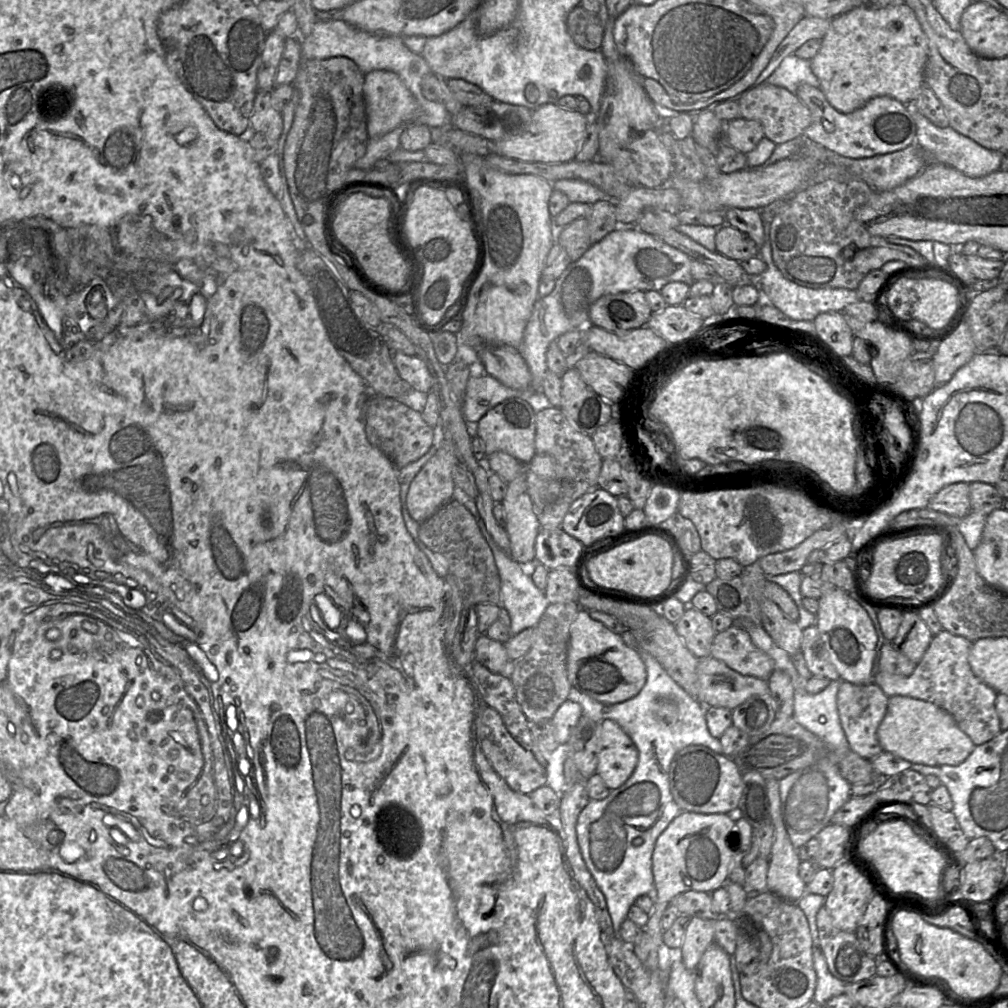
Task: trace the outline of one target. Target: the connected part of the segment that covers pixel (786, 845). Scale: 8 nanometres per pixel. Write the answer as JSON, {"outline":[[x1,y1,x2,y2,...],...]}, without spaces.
{"outline":[[774,778,765,780,772,824,775,828,775,841,767,872,767,890,785,900,797,902,807,892,807,885,799,876,801,859,783,823,779,780]]}

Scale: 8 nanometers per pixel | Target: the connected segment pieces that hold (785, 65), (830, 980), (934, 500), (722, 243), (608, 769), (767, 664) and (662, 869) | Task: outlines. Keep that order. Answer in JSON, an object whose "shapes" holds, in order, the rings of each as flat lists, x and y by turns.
{"shapes":[[[795,53,781,62,780,66,767,78,766,83,786,88,794,94,803,83,820,88,820,82,812,71,810,60,802,59]],[[813,947,813,965,817,976,814,1002,824,1005,830,998,845,993,846,982,836,978,829,971,820,947]],[[958,482,943,487,931,498,927,507,957,518,965,518,971,512,969,483]],[[728,224,718,229,715,244,718,253,738,262,756,257,759,252,754,240]],[[613,720,600,724,599,759,596,773,610,790,621,787,638,763,638,750,632,739]],[[734,625,716,633,711,656,742,675,760,679,768,679,775,670,773,659,754,645,747,631]],[[680,811,657,838,652,854,652,872,657,902,670,903,673,897,686,891,712,893,724,886,728,882,738,838,736,822,727,813,703,814]]]}

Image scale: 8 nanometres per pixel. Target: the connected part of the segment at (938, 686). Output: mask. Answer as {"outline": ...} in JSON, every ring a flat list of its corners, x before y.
{"outline":[[946,630,934,635,932,641,910,676,879,671,874,682,888,696,907,696,933,703,952,715,958,727,978,746,1001,732,996,712,997,692,978,679,971,670,968,657,973,642]]}

